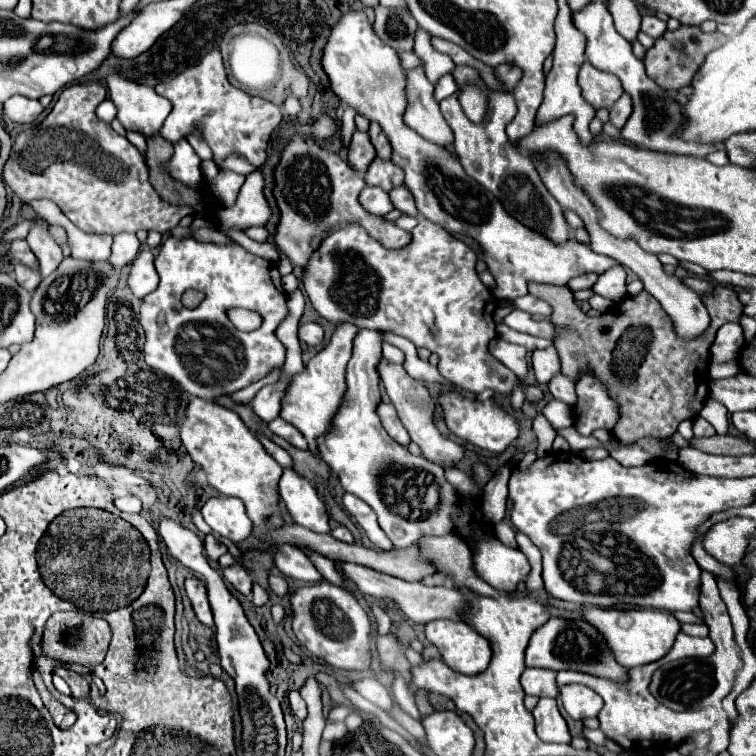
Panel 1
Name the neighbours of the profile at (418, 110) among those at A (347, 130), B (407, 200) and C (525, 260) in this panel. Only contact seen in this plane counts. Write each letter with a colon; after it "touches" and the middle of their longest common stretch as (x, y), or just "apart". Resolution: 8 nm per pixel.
A: apart
B: apart
C: touches (410, 126)

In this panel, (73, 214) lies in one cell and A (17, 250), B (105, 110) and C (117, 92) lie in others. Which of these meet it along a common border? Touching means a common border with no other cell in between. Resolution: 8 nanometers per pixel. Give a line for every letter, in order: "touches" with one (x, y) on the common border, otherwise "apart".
A: apart
B: touches (96, 114)
C: touches (107, 90)

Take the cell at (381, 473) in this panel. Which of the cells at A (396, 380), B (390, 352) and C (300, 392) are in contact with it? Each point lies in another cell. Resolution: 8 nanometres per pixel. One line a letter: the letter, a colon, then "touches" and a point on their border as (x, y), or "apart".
A: touches (379, 375)
B: touches (381, 351)
C: touches (344, 396)

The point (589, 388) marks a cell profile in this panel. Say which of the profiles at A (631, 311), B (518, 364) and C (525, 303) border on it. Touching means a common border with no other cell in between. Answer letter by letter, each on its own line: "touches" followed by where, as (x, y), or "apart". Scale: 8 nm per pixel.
A: touches (607, 390)
B: apart
C: apart

